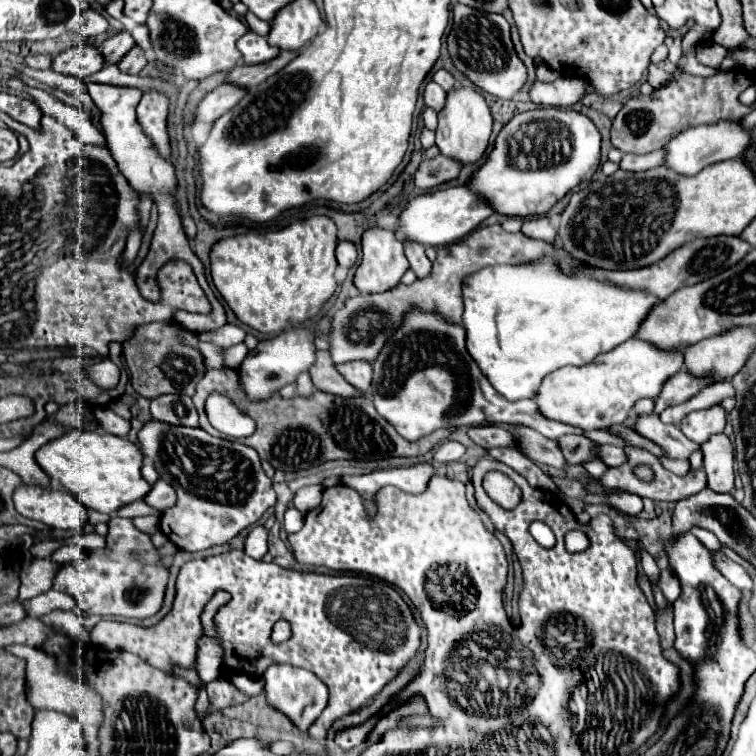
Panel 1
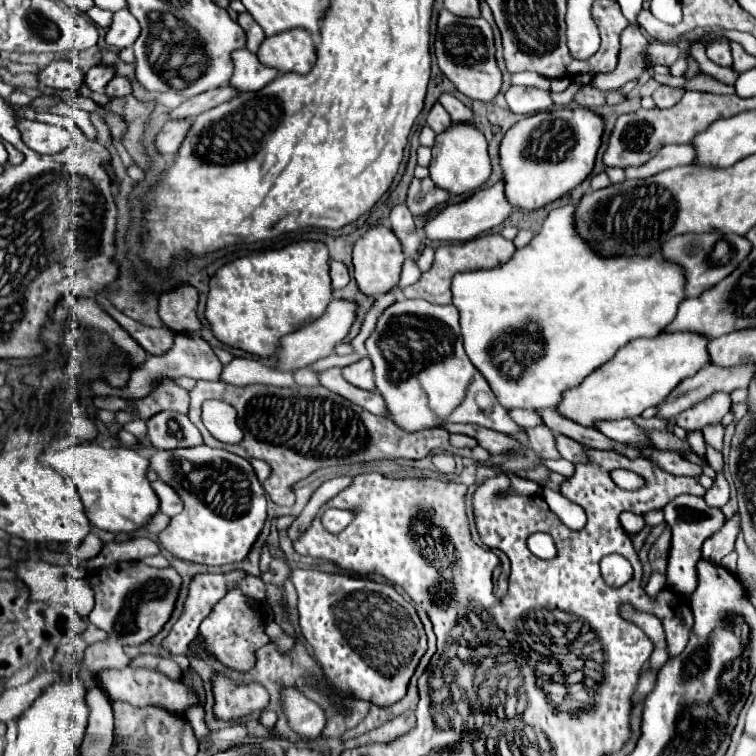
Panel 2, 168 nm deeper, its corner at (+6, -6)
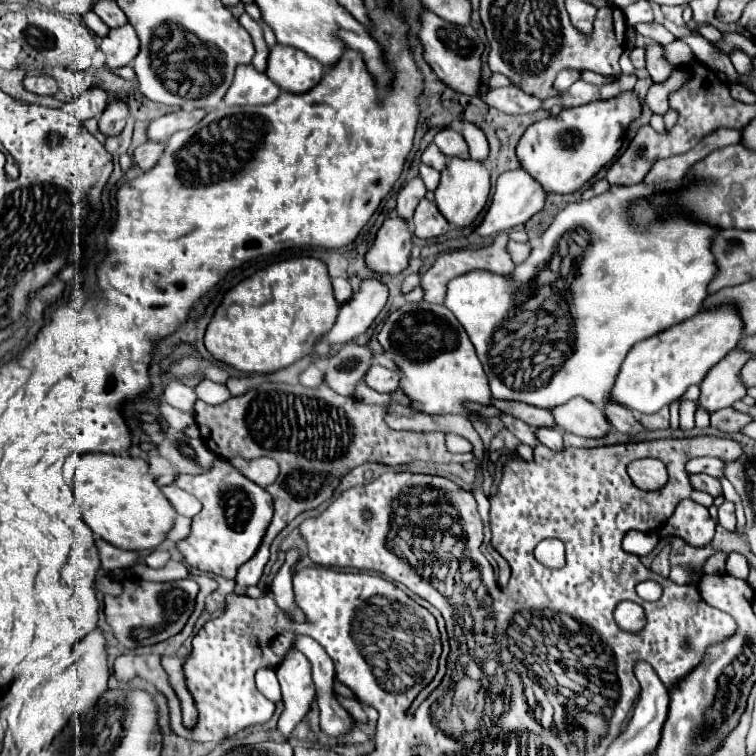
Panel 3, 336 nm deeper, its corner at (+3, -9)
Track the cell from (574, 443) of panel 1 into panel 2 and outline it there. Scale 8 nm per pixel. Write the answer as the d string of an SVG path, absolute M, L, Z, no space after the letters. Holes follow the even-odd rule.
M536 426L536 428L530 428L526 430L528 434L528 442L530 442L530 448L542 456L542 458L550 458L550 460L558 460L560 454L558 454L558 448L556 448L556 436L554 432L548 428L548 426Z

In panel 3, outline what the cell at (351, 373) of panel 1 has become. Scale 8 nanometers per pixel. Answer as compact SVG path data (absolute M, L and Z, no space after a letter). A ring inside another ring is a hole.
M373 365L363 381L379 393L393 393L399 387L399 375L383 365Z

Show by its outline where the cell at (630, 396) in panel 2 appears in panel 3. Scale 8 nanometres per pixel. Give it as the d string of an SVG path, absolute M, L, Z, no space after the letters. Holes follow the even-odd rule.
M735 305L703 309L695 317L635 345L623 361L609 397L623 401L623 405L629 409L641 413L657 413L663 405L679 401L689 385L699 385L707 371L739 345L743 335L743 319Z

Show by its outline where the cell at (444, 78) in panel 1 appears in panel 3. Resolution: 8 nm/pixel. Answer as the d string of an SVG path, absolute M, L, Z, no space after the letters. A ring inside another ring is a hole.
M463 121L463 137L469 145L471 159L485 163L487 155L489 155L489 143L487 143L487 137L483 135L483 131L479 127L475 127L473 123Z

